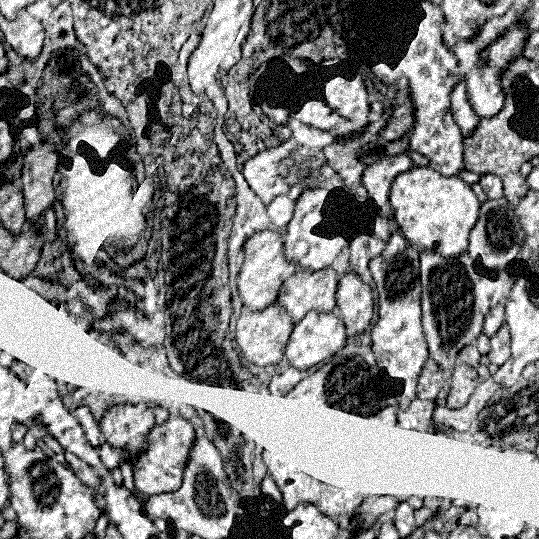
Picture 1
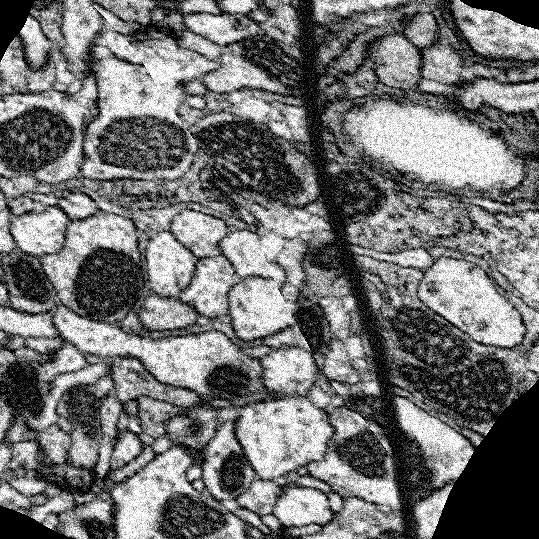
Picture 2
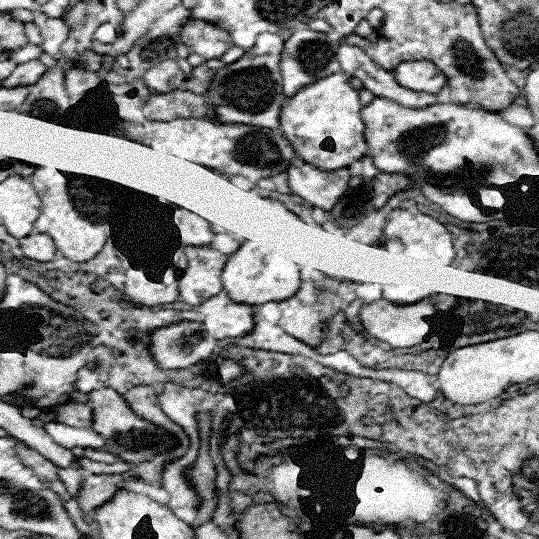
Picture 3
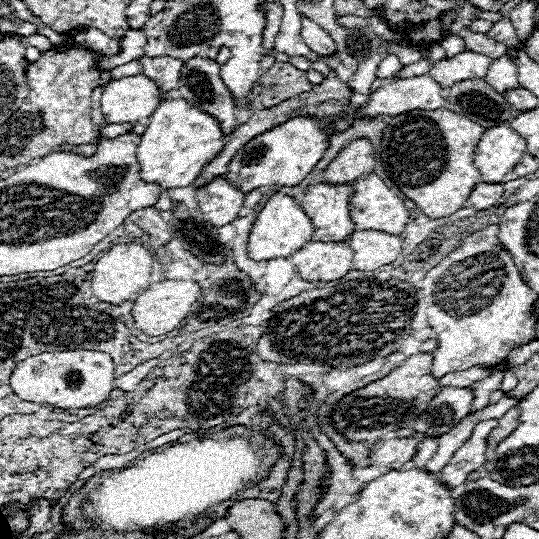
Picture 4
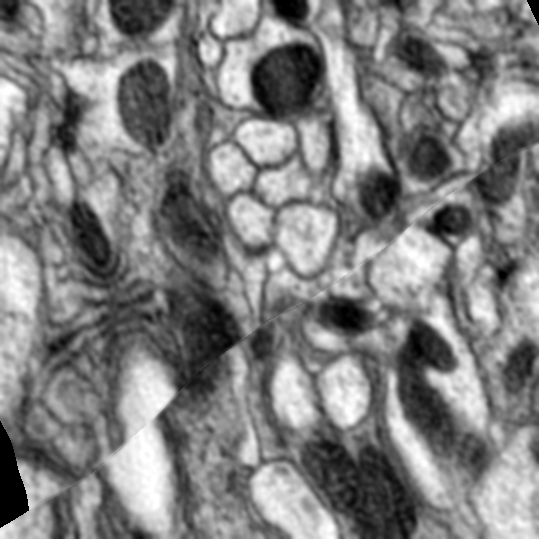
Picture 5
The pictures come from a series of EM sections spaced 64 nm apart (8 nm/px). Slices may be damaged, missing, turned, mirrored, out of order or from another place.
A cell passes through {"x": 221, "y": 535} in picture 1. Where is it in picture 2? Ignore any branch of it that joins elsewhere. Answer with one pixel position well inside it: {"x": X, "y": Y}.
{"x": 146, "y": 128}

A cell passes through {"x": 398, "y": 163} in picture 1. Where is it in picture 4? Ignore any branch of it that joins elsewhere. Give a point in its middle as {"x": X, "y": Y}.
{"x": 220, "y": 202}

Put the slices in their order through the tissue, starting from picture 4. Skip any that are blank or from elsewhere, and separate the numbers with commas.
4, 2, 5, 3, 1

